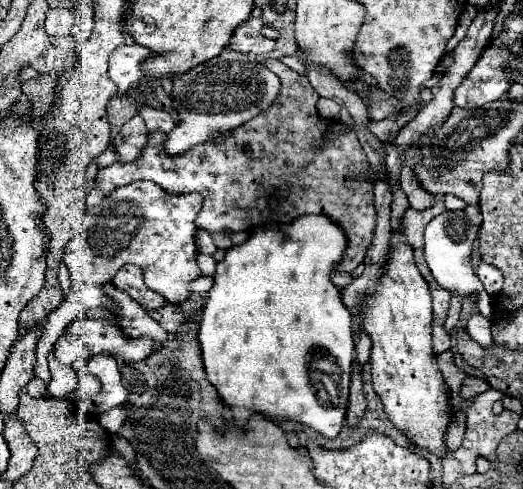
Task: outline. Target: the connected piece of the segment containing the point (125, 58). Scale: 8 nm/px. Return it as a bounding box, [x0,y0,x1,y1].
[107,44,151,96]

